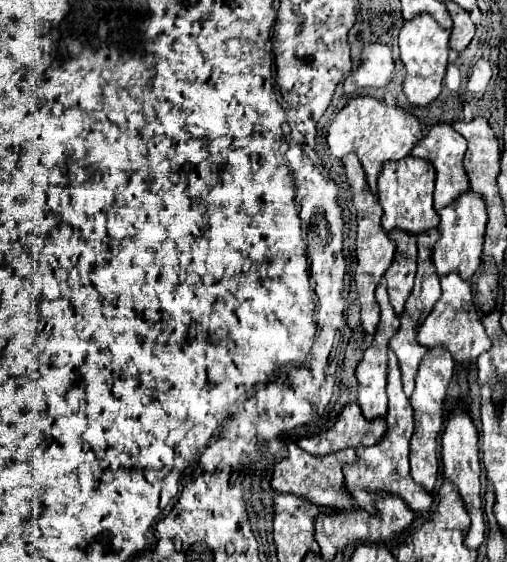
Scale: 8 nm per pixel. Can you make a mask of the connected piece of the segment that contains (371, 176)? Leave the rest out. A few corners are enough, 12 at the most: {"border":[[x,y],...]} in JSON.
{"border":[[355,96],[329,126],[333,156],[355,152],[371,192],[385,162],[409,156],[419,120]]}

